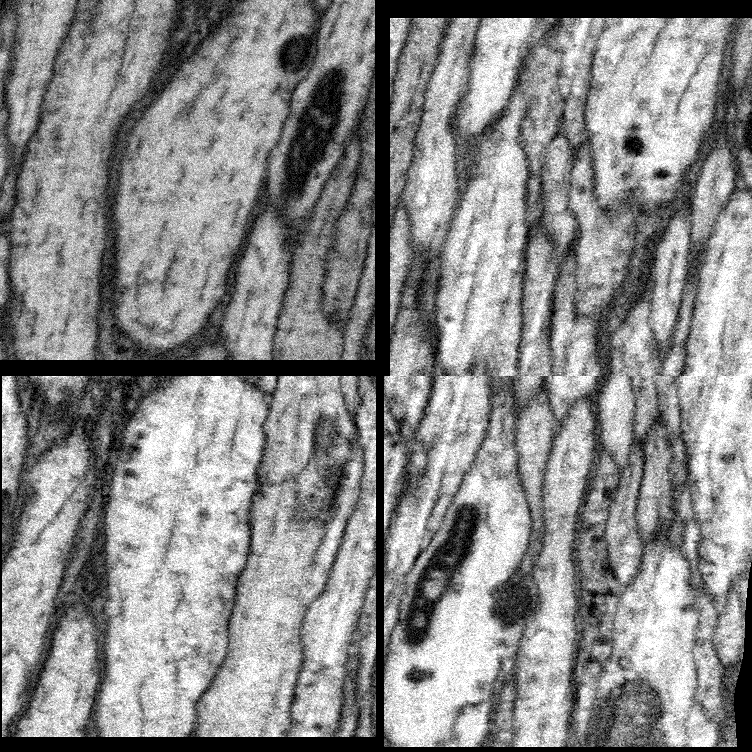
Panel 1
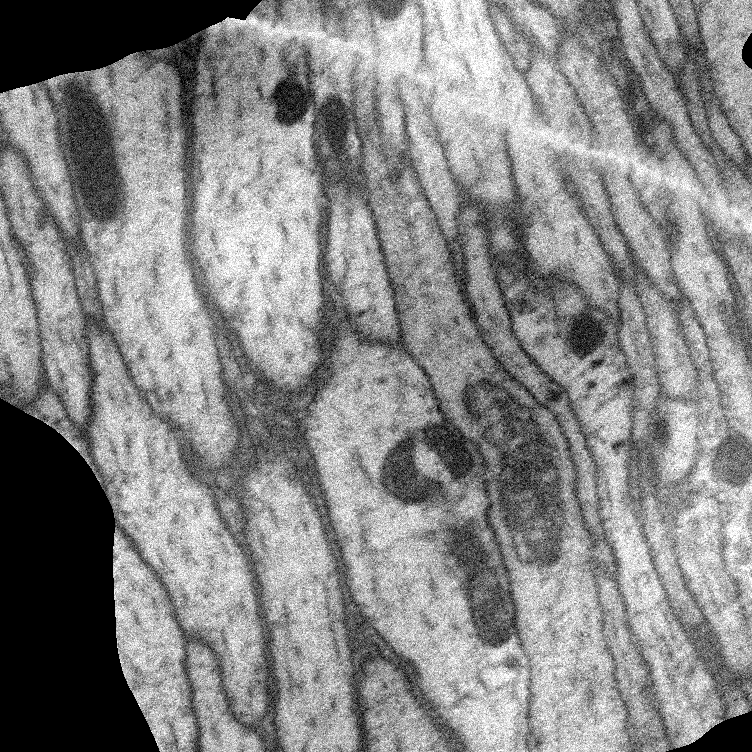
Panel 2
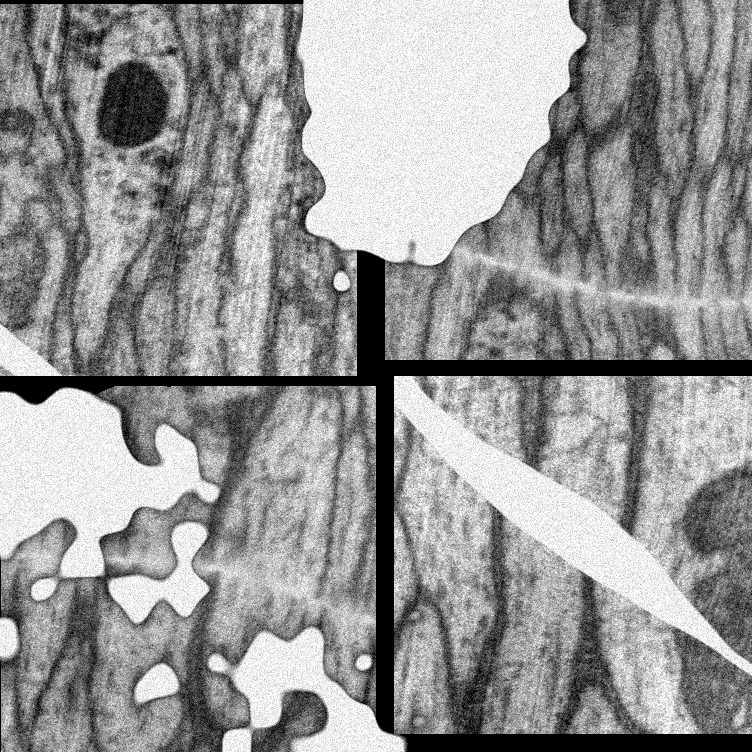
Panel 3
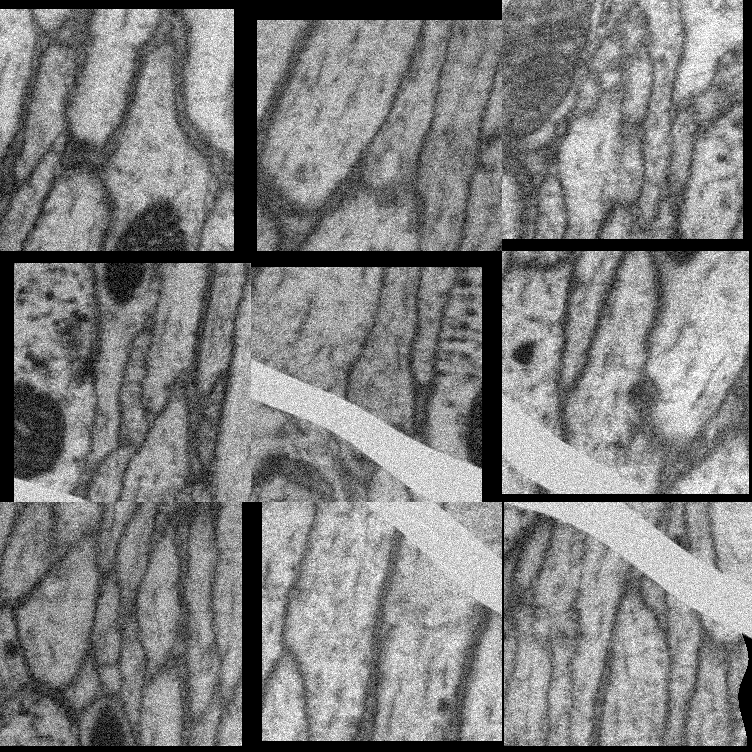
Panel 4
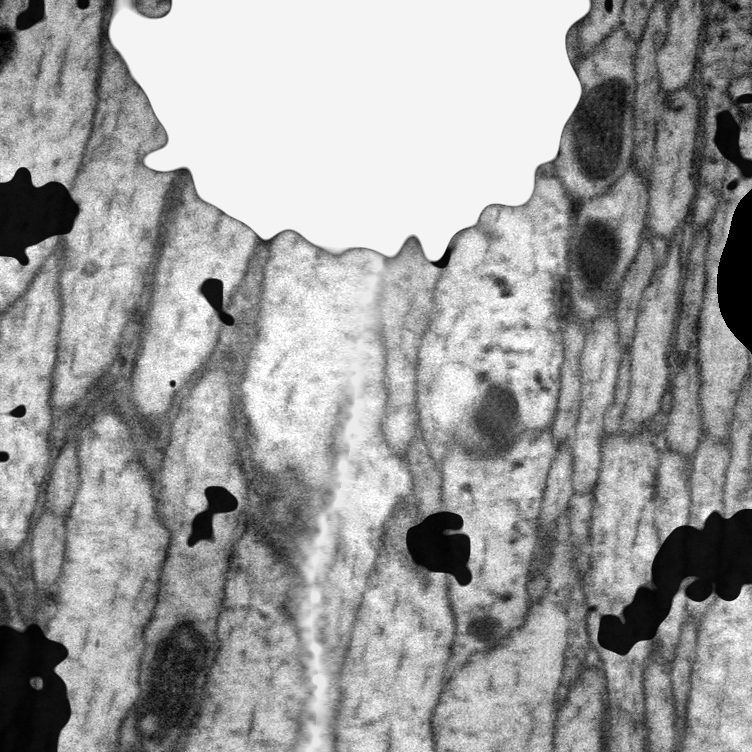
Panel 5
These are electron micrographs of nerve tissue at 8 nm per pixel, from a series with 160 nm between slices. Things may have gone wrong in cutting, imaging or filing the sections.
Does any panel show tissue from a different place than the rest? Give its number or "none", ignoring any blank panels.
none

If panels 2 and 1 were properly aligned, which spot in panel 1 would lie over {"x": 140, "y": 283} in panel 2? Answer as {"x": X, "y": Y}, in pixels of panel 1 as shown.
{"x": 76, "y": 133}

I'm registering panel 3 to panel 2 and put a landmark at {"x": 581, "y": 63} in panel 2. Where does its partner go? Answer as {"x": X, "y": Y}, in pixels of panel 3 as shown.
{"x": 610, "y": 240}

